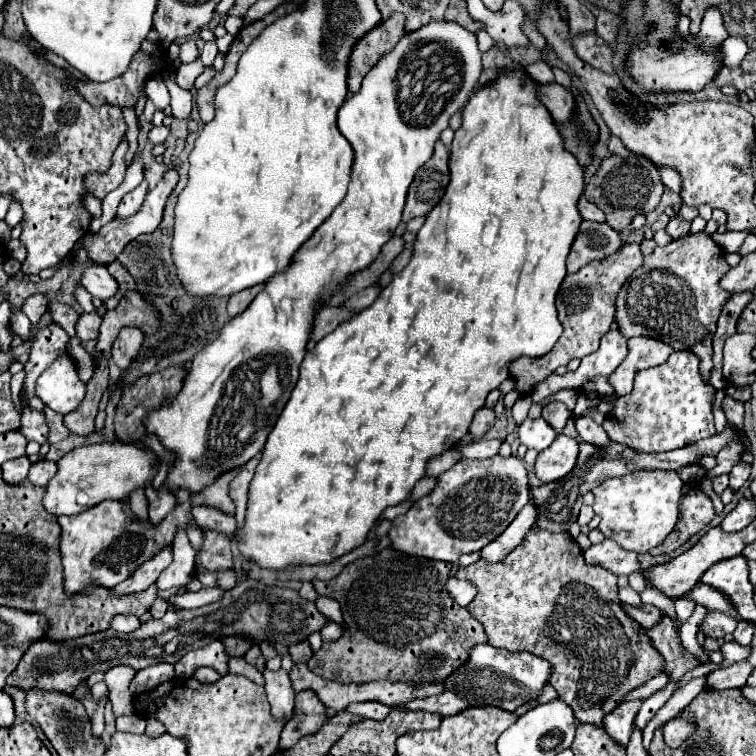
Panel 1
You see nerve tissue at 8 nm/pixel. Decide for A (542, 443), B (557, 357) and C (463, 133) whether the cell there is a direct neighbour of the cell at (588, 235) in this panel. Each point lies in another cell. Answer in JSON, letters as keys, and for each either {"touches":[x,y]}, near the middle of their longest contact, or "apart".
{"A":"apart","B":{"touches":[596,259]},"C":{"touches":[571,245]}}

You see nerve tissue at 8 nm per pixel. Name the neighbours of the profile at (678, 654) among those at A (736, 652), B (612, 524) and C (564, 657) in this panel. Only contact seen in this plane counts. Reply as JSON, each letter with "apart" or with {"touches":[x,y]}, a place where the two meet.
{"A":"apart","B":"apart","C":{"touches":[655,649]}}

